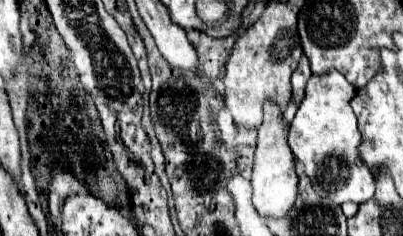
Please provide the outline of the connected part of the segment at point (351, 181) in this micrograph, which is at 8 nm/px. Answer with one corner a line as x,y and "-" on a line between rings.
338,70
312,74
306,84
306,96
298,106
288,134
288,144
294,156
304,164
314,190
324,192
336,204
362,204
374,196
374,176
358,154
362,136
350,106
354,94
356,88

